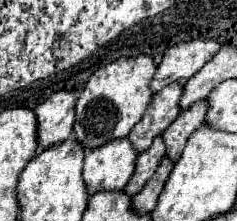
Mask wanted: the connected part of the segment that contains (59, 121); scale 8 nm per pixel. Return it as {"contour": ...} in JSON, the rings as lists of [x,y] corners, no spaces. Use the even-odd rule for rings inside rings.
{"contour":[[[57,91],[35,109],[39,121],[37,133],[41,149],[57,145],[73,135],[75,103],[75,91]]]}

